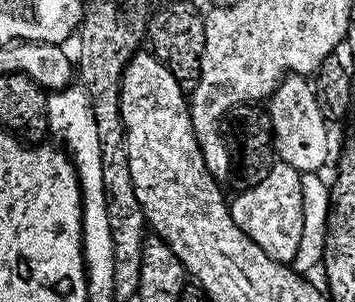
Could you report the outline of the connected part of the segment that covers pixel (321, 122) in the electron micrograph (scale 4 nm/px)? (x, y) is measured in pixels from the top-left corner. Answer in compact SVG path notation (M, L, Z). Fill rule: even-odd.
M306 75L284 76L266 101L265 111L271 117L275 154L282 163L293 166L301 174L307 174L317 171L326 162L331 152L331 140L327 137L329 124L323 119L312 81Z

